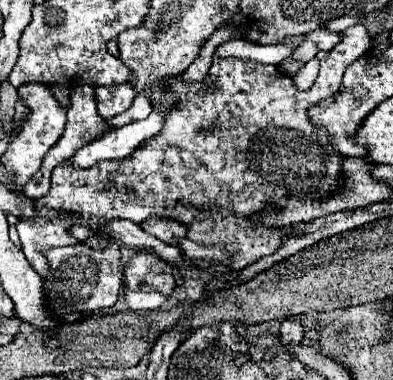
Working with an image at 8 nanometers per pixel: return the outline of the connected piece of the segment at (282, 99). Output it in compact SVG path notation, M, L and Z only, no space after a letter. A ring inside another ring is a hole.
M352 26L352 28L348 28L346 32L342 32L342 42L338 42L338 44L328 52L328 58L324 58L324 60L320 62L318 78L316 78L314 86L312 86L310 90L306 90L306 92L298 90L298 88L290 82L290 76L282 74L276 66L264 66L264 64L246 62L246 60L238 60L238 58L224 58L224 60L214 58L212 68L210 68L210 72L208 72L208 76L206 76L206 80L204 80L204 82L212 82L212 84L216 86L216 90L214 90L212 94L200 94L202 82L192 84L192 86L172 84L170 88L172 88L174 92L178 92L178 96L180 96L180 100L182 100L180 106L178 106L176 110L172 110L172 114L170 114L170 118L166 120L162 132L160 132L158 136L146 140L130 158L118 160L118 162L100 162L100 164L96 164L96 166L92 166L92 168L88 168L88 170L82 170L82 172L72 170L72 168L70 168L70 162L66 160L66 162L60 164L64 172L58 172L58 170L52 172L52 184L50 184L48 194L36 200L38 206L40 206L38 218L32 220L32 222L18 222L18 224L16 224L18 234L20 234L20 240L22 240L22 252L24 252L24 256L28 258L30 266L32 266L40 276L44 276L44 274L48 272L48 262L46 262L46 254L44 254L44 252L48 252L48 250L52 250L52 248L58 248L58 246L76 244L76 240L68 236L68 228L76 222L76 218L70 218L70 216L74 216L74 214L78 214L80 218L84 218L84 222L88 222L90 228L96 228L98 224L102 224L104 220L110 220L110 218L128 218L128 220L132 220L132 222L136 222L136 224L142 222L142 220L146 220L146 218L152 218L152 216L168 216L168 218L180 220L180 222L188 224L188 238L190 238L192 242L196 242L196 244L200 244L200 246L220 246L220 248L228 250L228 264L230 264L232 270L240 270L240 268L244 268L244 266L256 262L258 258L262 258L262 256L266 256L266 254L272 254L272 252L282 244L282 236L288 234L290 228L266 228L266 226L262 226L262 224L254 224L248 216L254 214L254 212L260 212L260 214L262 214L268 206L272 206L272 208L282 208L286 196L300 198L302 202L314 202L314 200L320 200L320 198L328 196L330 192L334 192L334 188L338 186L338 178L340 178L342 156L340 156L338 152L332 150L330 138L326 136L326 132L320 130L320 128L316 128L316 126L308 120L306 110L308 110L310 106L314 106L316 102L320 102L322 98L328 98L328 96L336 94L336 92L340 90L340 82L342 82L344 70L346 70L350 64L354 64L366 50L370 50L370 46L372 46L372 38L370 38L370 34L368 34L368 30L366 30L364 26ZM200 128L212 128L212 130L200 134Z

